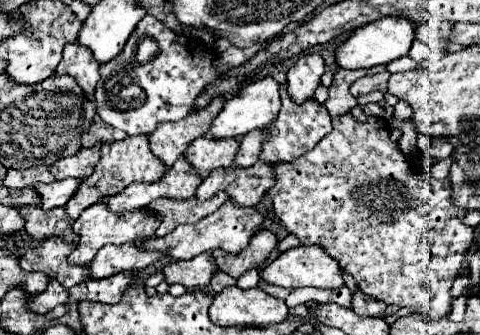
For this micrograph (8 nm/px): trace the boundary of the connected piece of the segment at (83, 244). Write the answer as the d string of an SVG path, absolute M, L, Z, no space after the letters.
M106 200L92 204L90 208L86 208L80 218L74 222L74 232L80 234L80 242L78 248L70 254L70 264L88 264L90 260L94 260L96 252L106 246L106 244L126 244L126 242L138 242L142 238L154 236L156 228L158 228L158 216L154 216L154 212L150 212L148 208L136 210L136 212L124 212L124 216L118 216L114 212L110 212L110 208L106 208Z

